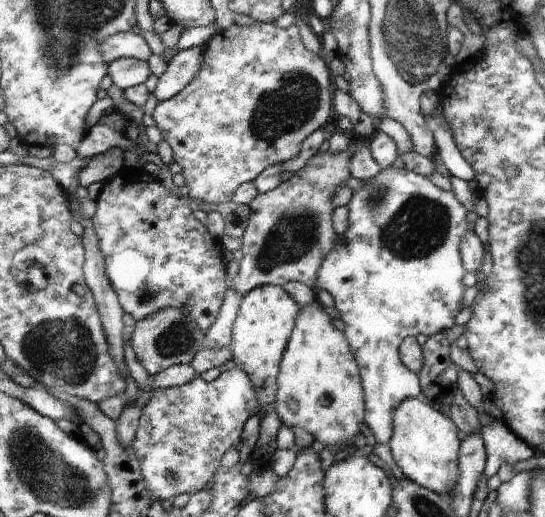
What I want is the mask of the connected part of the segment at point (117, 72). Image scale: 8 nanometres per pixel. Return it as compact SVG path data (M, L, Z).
M137 58L113 60L107 67L107 73L109 73L113 84L121 89L121 92L127 88L144 84L149 75L152 74L149 64Z

